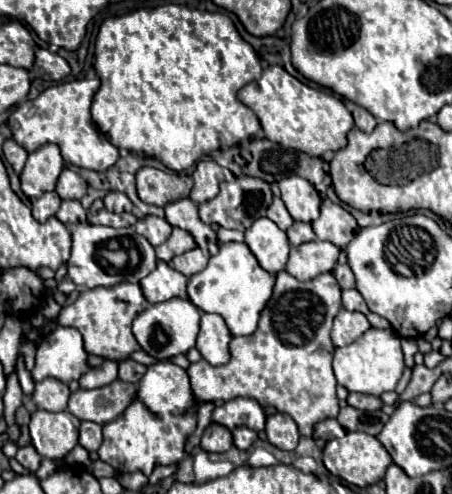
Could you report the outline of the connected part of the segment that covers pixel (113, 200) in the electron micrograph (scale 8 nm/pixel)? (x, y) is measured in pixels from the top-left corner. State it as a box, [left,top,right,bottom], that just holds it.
[103,192,133,214]

